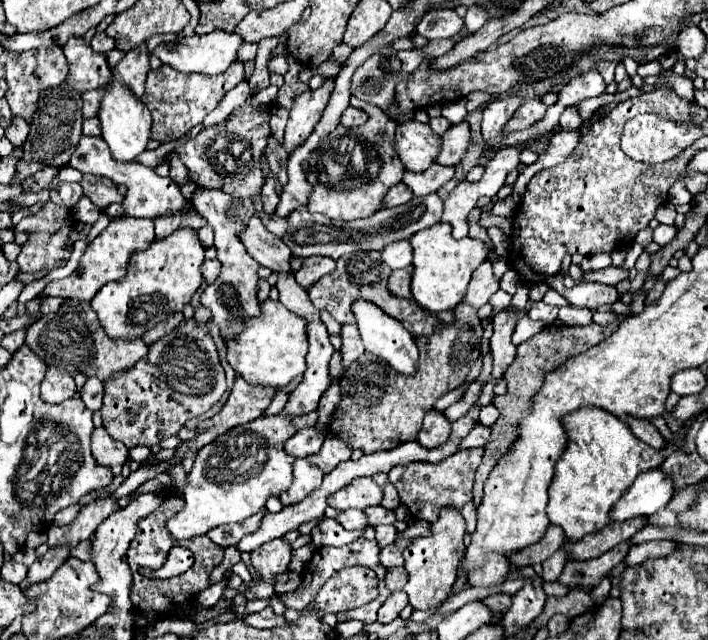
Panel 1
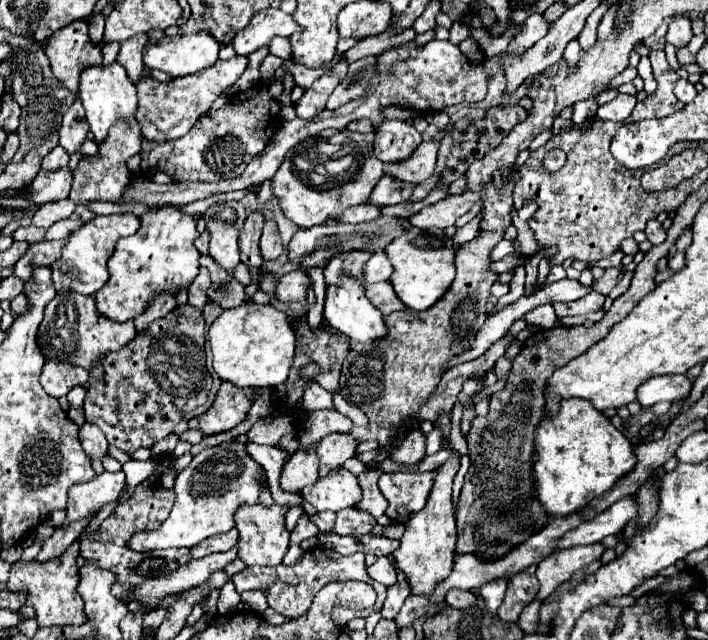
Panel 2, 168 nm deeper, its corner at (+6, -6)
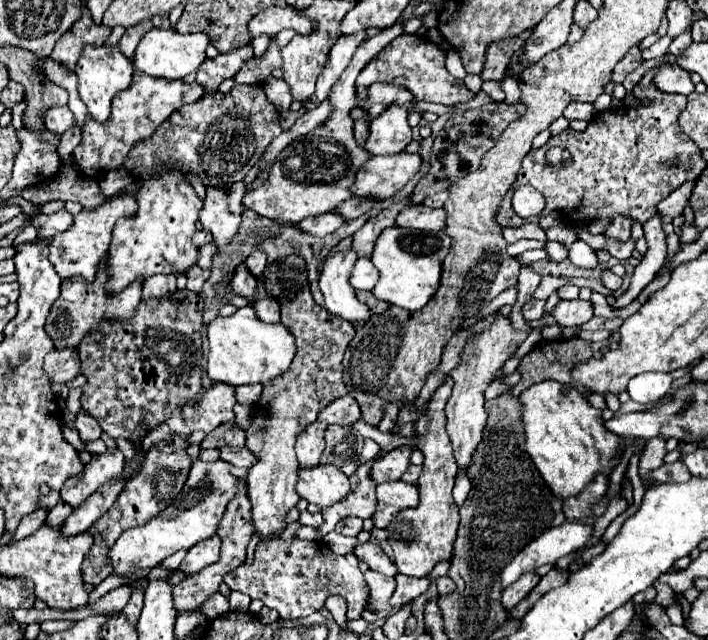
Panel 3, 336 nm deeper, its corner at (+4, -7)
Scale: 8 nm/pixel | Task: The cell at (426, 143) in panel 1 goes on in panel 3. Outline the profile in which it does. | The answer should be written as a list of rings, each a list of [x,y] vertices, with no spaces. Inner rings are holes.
[[[388,107],[382,115],[372,119],[370,137],[366,141],[366,151],[370,155],[396,155],[406,149],[412,141],[412,129],[406,121],[408,113],[404,107]]]

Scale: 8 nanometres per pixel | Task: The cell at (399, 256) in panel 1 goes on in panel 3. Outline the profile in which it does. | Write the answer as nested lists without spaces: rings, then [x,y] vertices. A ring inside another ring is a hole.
[[[362,257],[356,261],[356,267],[352,271],[352,287],[356,287],[358,291],[372,289],[378,279],[380,275],[368,257]]]

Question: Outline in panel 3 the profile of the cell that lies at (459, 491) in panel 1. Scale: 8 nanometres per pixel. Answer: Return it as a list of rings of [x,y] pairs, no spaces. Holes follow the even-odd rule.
[[[404,481],[380,483],[376,487],[376,497],[378,497],[378,507],[376,507],[376,513],[372,515],[372,519],[374,519],[376,527],[380,527],[380,529],[388,527],[402,509],[416,507],[420,503],[418,485],[404,483]]]

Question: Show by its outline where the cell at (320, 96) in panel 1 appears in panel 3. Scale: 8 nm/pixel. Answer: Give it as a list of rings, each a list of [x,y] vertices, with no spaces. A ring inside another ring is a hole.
[[[364,31],[352,33],[352,35],[340,35],[340,39],[332,47],[332,53],[328,55],[328,63],[324,65],[324,71],[320,73],[320,79],[316,83],[316,91],[310,97],[312,103],[322,103],[330,95],[334,83],[340,79],[340,75],[344,73],[344,69],[348,67],[348,63],[352,59],[356,47],[364,39],[366,39]]]

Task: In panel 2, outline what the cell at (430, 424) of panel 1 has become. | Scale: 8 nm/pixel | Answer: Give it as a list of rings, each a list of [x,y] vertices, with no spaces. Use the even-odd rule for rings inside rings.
[[[414,428],[406,434],[402,444],[392,452],[390,458],[394,458],[394,462],[402,466],[418,464],[424,458],[424,444],[426,444],[426,438],[420,434],[418,428]]]

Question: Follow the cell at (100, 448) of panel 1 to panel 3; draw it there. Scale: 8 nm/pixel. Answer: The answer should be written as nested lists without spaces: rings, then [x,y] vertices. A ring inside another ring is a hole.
[[[80,411],[80,413],[78,413],[74,425],[76,425],[76,429],[78,429],[78,433],[80,433],[80,439],[82,439],[84,443],[96,441],[96,439],[100,439],[100,435],[102,435],[102,429],[100,429],[98,421],[96,421],[94,417],[90,417],[86,411]]]

